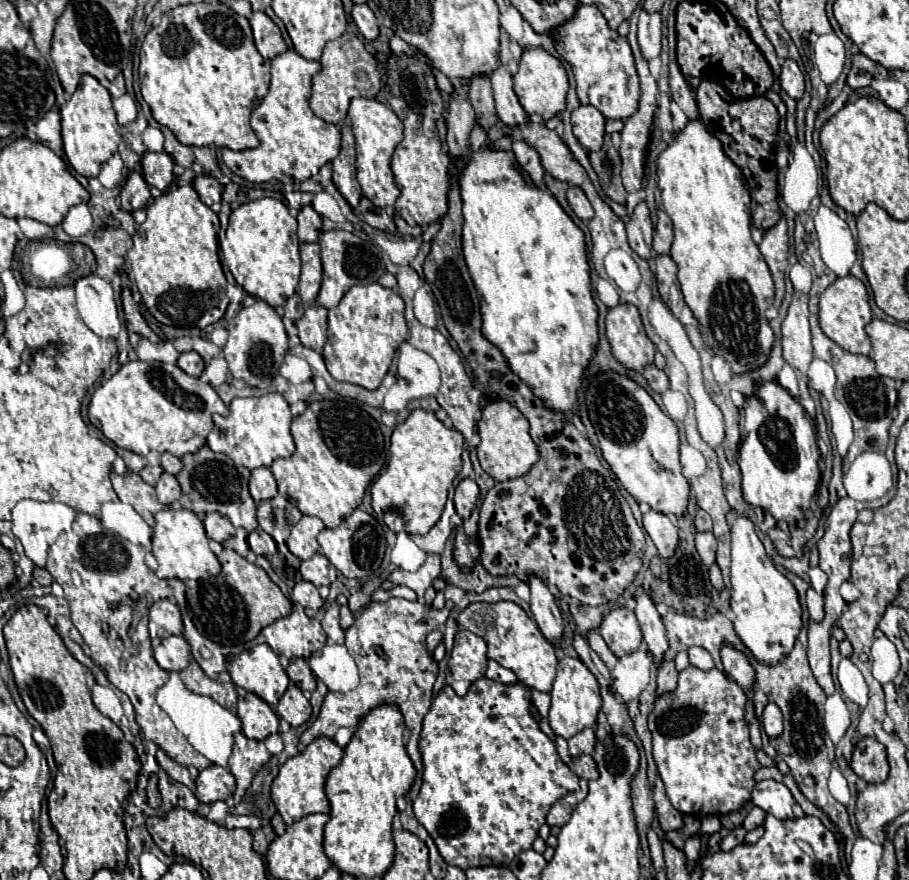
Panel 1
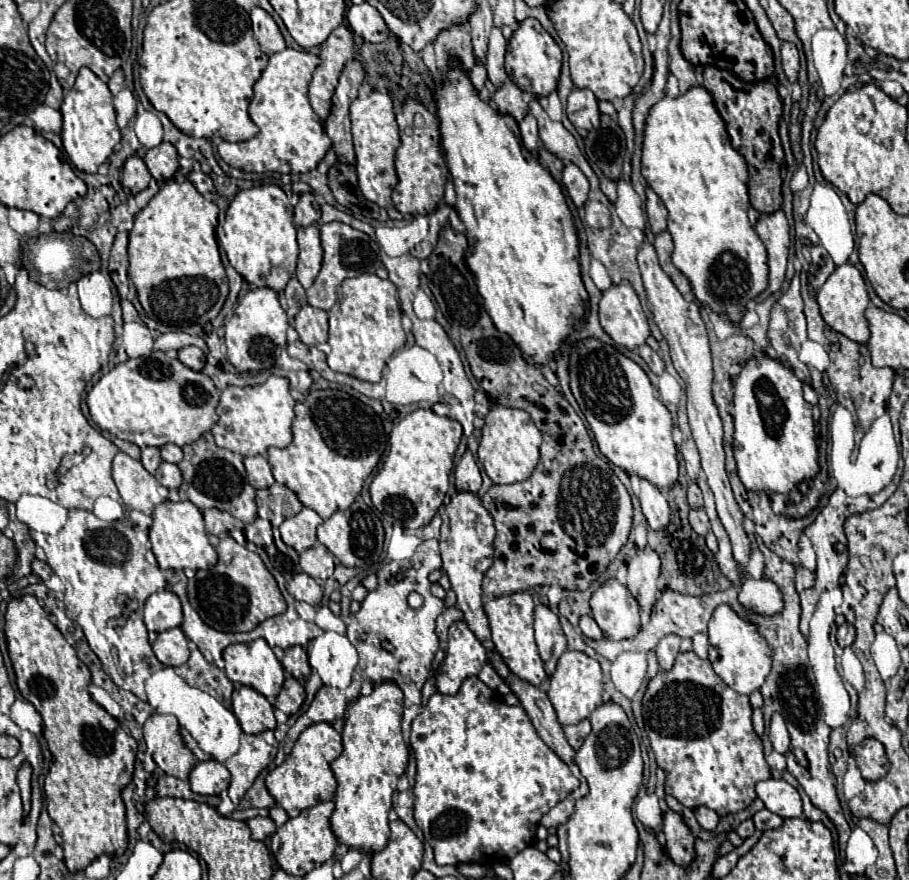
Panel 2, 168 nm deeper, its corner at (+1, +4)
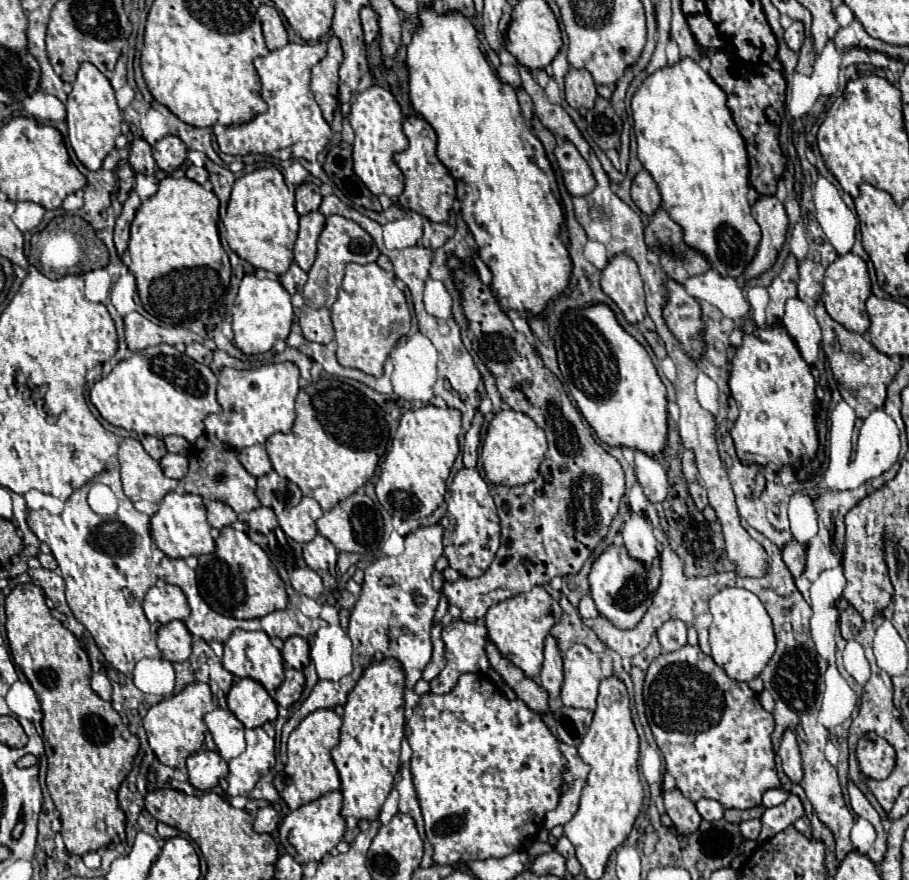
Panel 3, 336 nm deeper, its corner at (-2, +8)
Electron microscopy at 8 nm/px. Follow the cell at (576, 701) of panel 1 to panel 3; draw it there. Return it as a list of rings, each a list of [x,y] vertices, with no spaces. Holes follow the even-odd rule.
[[[572,645],[564,655],[564,685],[560,699],[566,707],[590,709],[596,707],[598,685],[602,675],[600,659],[584,645]]]

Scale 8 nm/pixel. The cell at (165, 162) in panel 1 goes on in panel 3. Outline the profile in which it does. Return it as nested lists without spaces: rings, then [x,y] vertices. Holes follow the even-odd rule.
[[[168,135],[154,145],[154,159],[162,171],[172,173],[186,161],[186,151],[188,149],[180,137]]]

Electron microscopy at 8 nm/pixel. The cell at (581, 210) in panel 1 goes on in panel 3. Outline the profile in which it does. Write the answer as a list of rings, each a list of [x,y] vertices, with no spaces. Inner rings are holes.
[[[562,139],[562,141],[556,145],[554,155],[556,155],[558,167],[560,167],[560,171],[562,171],[564,185],[566,185],[566,189],[570,191],[570,195],[574,195],[574,197],[588,195],[588,193],[594,189],[596,181],[594,181],[594,175],[592,175],[588,163],[586,163],[584,157],[576,151],[576,147],[572,145],[572,141]]]

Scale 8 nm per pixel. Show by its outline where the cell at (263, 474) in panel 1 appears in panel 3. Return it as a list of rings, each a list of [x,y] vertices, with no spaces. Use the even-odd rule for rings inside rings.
[[[252,445],[252,447],[238,451],[238,461],[254,477],[260,477],[260,475],[266,475],[268,471],[272,471],[272,463],[268,459],[264,445]]]

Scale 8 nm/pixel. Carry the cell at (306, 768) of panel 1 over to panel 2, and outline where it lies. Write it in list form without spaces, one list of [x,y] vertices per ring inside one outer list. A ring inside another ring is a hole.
[[[315,723],[313,727],[307,727],[297,739],[293,751],[287,755],[287,759],[279,767],[271,769],[265,779],[275,803],[283,807],[289,817],[297,817],[303,809],[309,809],[321,801],[333,801],[337,781],[333,777],[329,763],[337,759],[341,751],[341,735],[333,729],[333,725]]]

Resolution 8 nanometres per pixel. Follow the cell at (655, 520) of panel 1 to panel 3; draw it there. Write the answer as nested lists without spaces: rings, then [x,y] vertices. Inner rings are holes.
[[[634,451],[634,471],[640,487],[652,503],[664,501],[668,495],[668,477],[662,463],[648,453]]]

